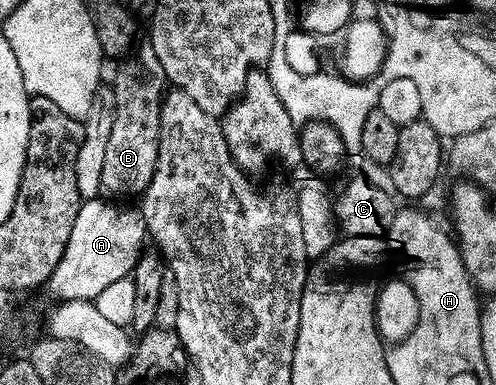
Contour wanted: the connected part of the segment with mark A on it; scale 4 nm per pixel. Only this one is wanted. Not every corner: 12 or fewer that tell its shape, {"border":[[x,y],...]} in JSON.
{"border":[[85,199],[53,300],[94,301],[131,276],[146,244],[139,210]]}

